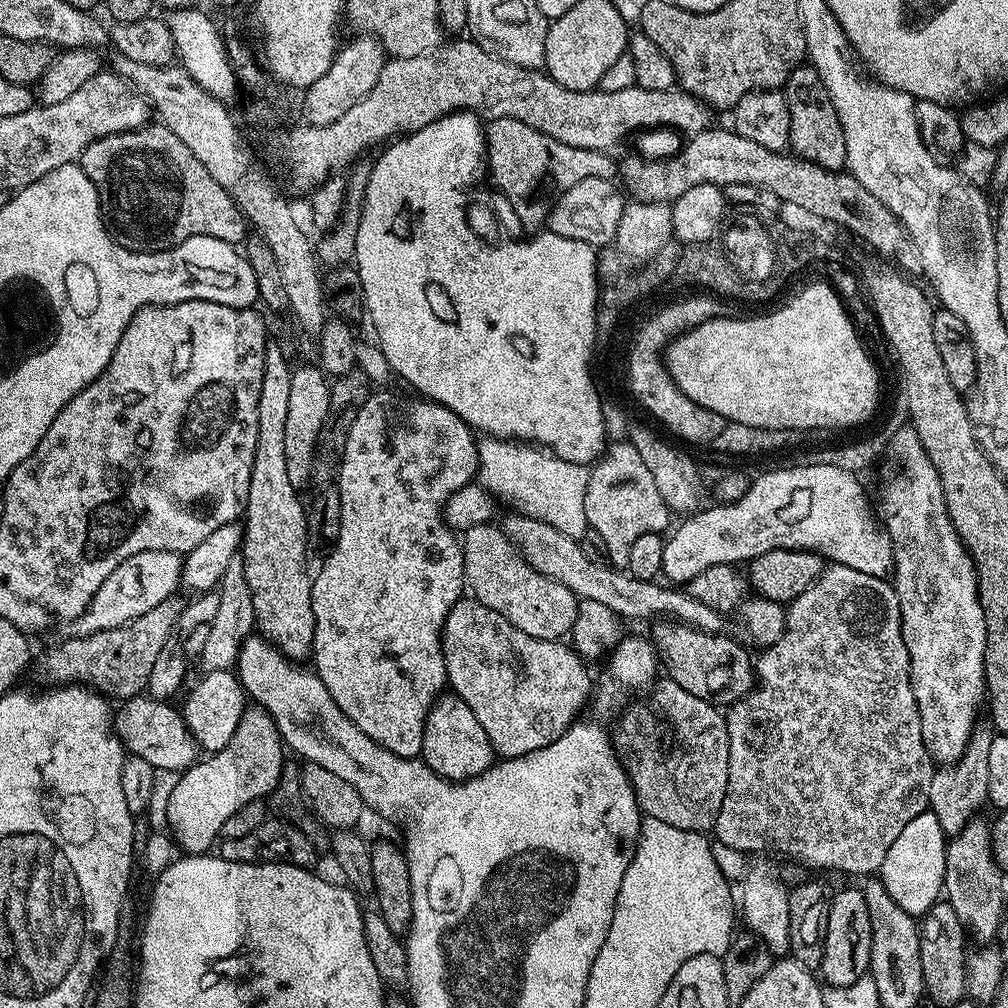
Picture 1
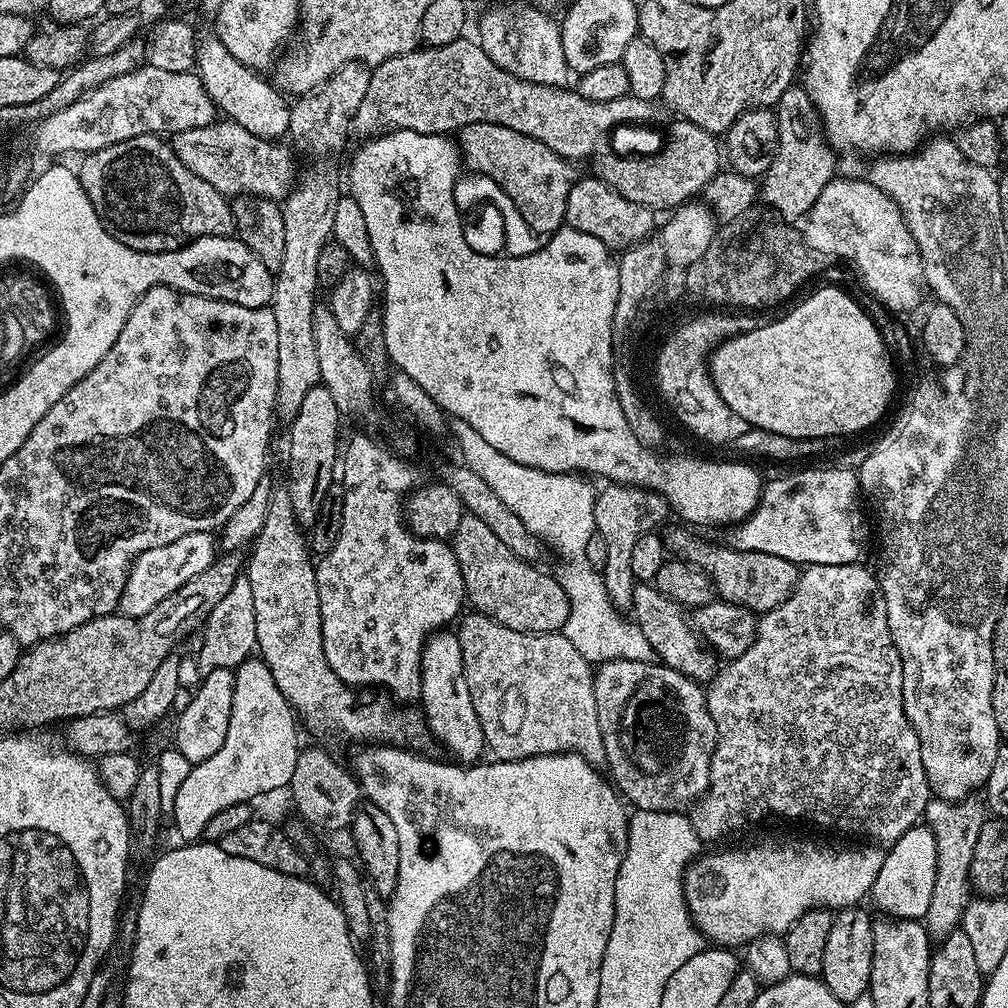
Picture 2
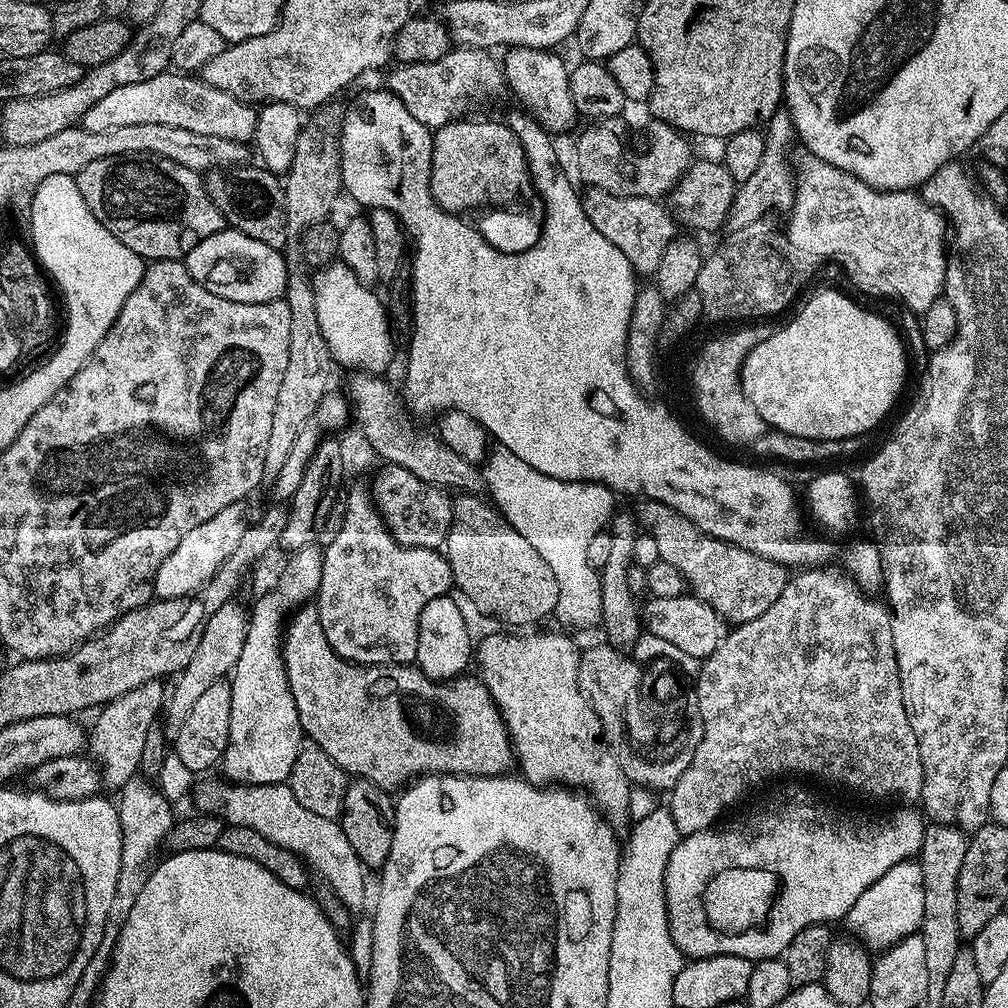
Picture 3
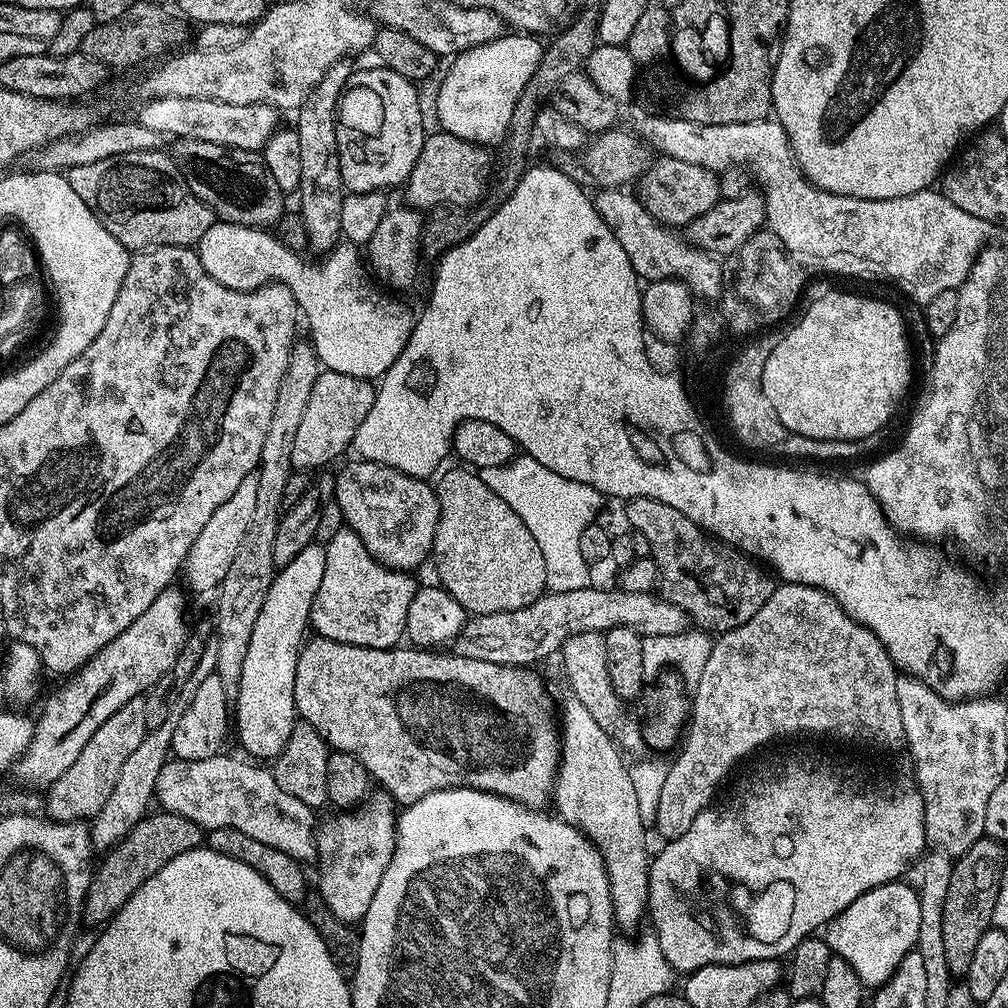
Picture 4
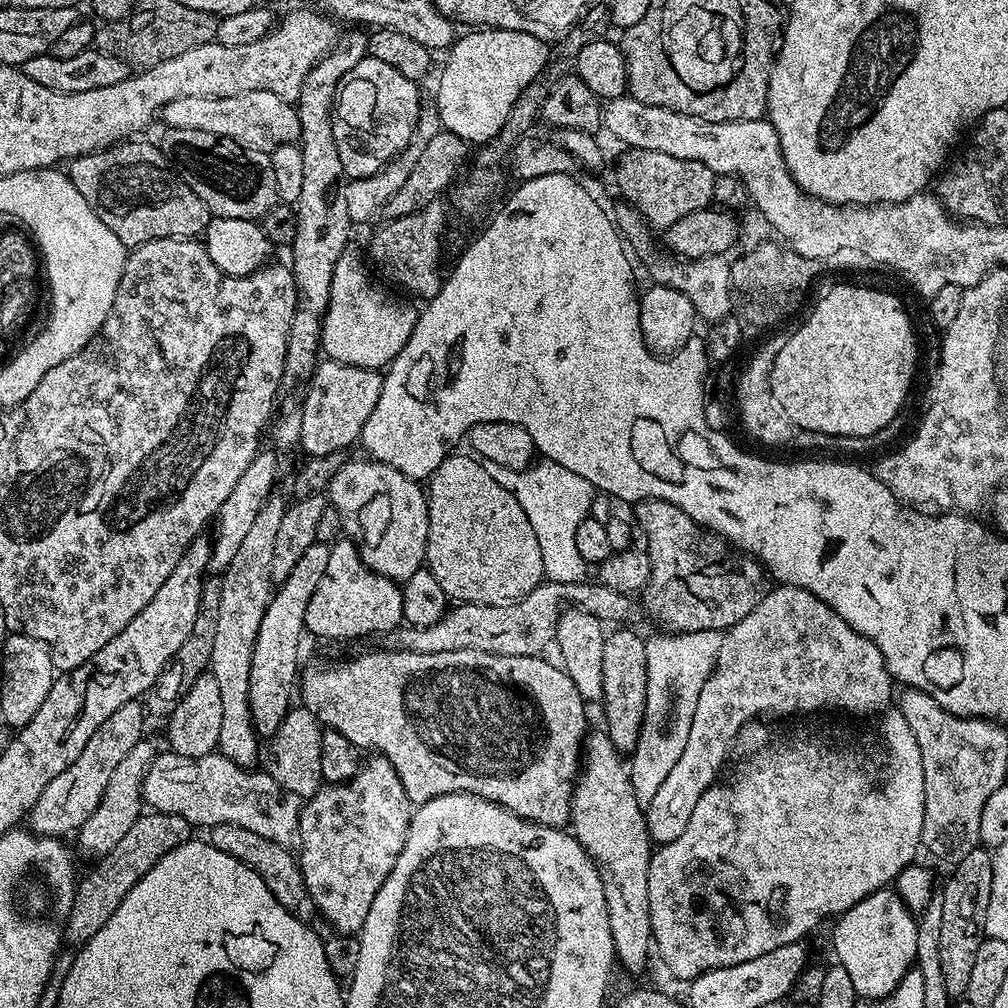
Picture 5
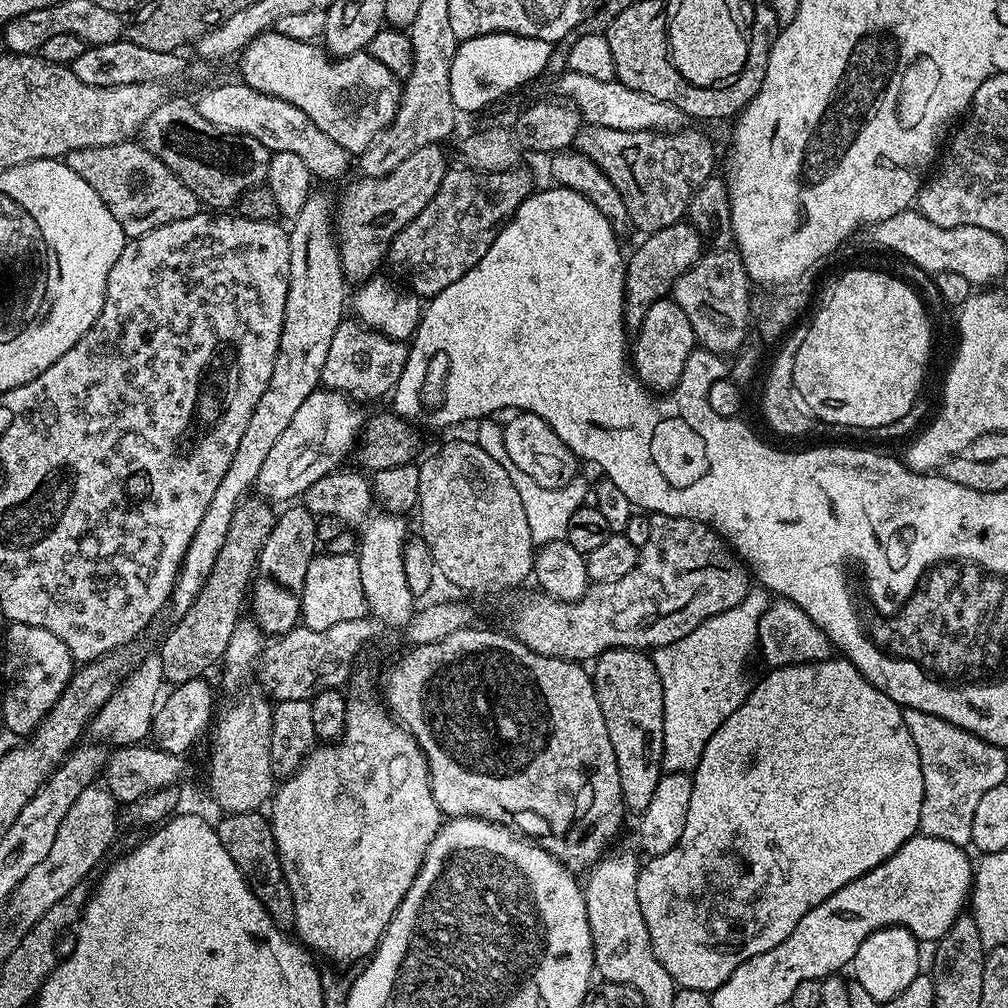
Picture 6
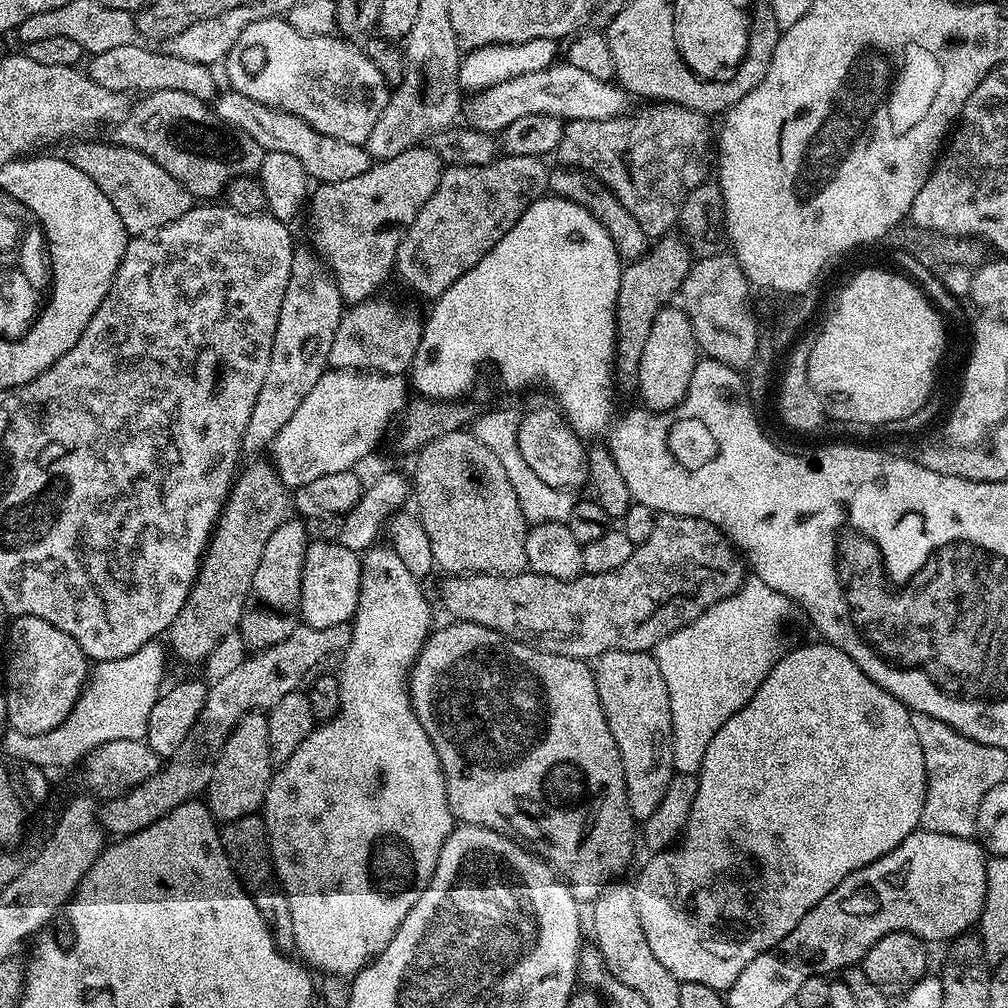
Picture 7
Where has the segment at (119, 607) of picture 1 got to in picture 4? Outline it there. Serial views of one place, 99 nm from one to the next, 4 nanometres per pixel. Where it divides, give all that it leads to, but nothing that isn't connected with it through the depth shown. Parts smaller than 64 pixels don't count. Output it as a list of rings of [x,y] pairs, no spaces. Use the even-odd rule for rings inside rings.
[[[257,473],[246,474],[246,478],[242,478],[241,484],[238,485],[238,490],[234,490],[234,494],[230,494],[230,498],[226,498],[226,502],[222,502],[218,510],[214,510],[210,522],[206,522],[205,528],[202,529],[202,534],[194,538],[182,569],[182,576],[188,579],[189,589],[192,587],[196,592],[211,592],[211,594],[219,589],[230,567],[230,562],[233,561],[234,554],[237,553],[238,546],[246,535],[250,518],[253,517],[257,491]]]

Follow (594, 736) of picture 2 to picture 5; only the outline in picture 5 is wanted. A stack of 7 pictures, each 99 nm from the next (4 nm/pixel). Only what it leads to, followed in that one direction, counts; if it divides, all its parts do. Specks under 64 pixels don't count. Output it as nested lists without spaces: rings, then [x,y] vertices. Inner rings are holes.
[[[600,738],[600,741],[598,741],[596,744],[596,748],[590,749],[589,752],[587,749],[586,760],[587,760],[587,756],[588,756],[588,769],[586,769],[584,772],[584,778],[583,778],[581,784],[579,781],[579,783],[577,783],[575,785],[574,793],[573,793],[573,803],[572,804],[574,807],[574,824],[575,824],[575,820],[576,820],[576,829],[574,829],[574,835],[575,835],[576,841],[584,847],[584,849],[587,851],[588,855],[591,856],[593,862],[596,863],[596,870],[597,870],[598,874],[600,875],[601,890],[604,892],[604,898],[606,900],[606,914],[608,915],[608,921],[610,922],[610,934],[612,935],[612,950],[613,950],[615,959],[618,961],[619,967],[621,964],[621,966],[624,967],[626,971],[640,972],[648,964],[648,955],[650,955],[650,954],[653,955],[653,952],[654,952],[654,945],[652,942],[652,927],[650,926],[650,914],[648,913],[648,871],[650,870],[650,858],[652,857],[652,853],[654,851],[654,845],[653,845],[652,841],[649,840],[649,838],[648,838],[648,823],[646,823],[644,821],[645,809],[642,807],[642,801],[641,801],[640,797],[636,795],[636,789],[634,787],[633,781],[630,779],[630,772],[629,772],[629,776],[628,776],[627,770],[624,769],[623,764],[620,762],[620,760],[622,760],[621,753],[617,752],[614,745],[611,744],[611,742],[608,741],[606,738]]]

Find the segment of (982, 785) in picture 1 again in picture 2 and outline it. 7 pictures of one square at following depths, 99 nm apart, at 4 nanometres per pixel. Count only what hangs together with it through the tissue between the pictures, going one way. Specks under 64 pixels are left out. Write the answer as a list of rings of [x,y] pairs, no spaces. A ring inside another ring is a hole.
[[[975,795],[965,800],[937,800],[932,798],[924,810],[923,823],[934,834],[936,843],[936,873],[931,891],[930,910],[926,910],[923,925],[932,938],[943,938],[960,928],[960,916],[968,904],[970,881],[968,871],[974,858],[974,842],[986,819],[986,804]]]

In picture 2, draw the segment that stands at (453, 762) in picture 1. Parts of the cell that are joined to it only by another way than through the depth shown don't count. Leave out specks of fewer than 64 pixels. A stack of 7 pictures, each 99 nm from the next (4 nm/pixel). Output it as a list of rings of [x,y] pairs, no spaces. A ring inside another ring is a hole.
[[[437,630],[428,637],[422,650],[420,667],[420,699],[424,718],[433,741],[436,740],[449,752],[451,759],[461,766],[471,766],[485,755],[486,745],[478,714],[474,714],[474,702],[470,698],[470,686],[466,686],[466,674],[462,666],[460,637],[452,630]]]

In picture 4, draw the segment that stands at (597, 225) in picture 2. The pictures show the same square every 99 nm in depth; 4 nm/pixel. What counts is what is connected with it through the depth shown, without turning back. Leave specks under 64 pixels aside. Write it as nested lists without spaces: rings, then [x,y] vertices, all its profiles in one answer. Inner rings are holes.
[[[604,188],[595,193],[594,203],[598,214],[610,226],[614,238],[622,242],[630,266],[634,266],[637,276],[651,282],[657,278],[675,278],[683,280],[693,297],[704,300],[717,299],[723,287],[724,272],[720,270],[721,261],[711,252],[704,252],[699,246],[689,242],[683,235],[677,234],[671,227],[655,220],[644,209],[644,203],[628,190]]]

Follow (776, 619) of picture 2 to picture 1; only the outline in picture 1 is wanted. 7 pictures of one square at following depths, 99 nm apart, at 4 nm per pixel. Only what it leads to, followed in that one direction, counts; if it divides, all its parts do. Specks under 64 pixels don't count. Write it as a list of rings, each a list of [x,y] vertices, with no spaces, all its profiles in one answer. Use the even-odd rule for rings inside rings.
[[[832,564],[825,567],[823,574],[812,583],[799,596],[798,599],[791,601],[787,605],[788,621],[784,627],[782,638],[778,638],[778,642],[774,642],[770,647],[763,649],[754,660],[754,690],[749,692],[741,700],[737,700],[735,704],[727,709],[726,719],[728,721],[728,793],[722,802],[722,810],[716,819],[714,836],[717,841],[726,846],[734,846],[734,850],[745,854],[753,854],[752,852],[760,852],[765,848],[768,852],[781,852],[784,856],[789,856],[792,860],[797,860],[800,864],[813,864],[816,868],[833,868],[836,872],[849,872],[852,876],[860,876],[859,878],[868,878],[873,874],[879,873],[882,862],[886,862],[886,854],[890,851],[890,846],[902,832],[903,827],[916,818],[918,814],[927,811],[930,784],[933,781],[933,774],[936,769],[935,761],[925,748],[925,742],[922,740],[922,724],[921,714],[918,712],[918,706],[914,699],[913,686],[910,682],[909,674],[909,651],[906,649],[906,642],[902,638],[902,622],[900,621],[900,603],[896,597],[895,587],[887,579],[879,580],[870,574],[862,574],[862,570],[850,570],[850,566],[845,564]]]

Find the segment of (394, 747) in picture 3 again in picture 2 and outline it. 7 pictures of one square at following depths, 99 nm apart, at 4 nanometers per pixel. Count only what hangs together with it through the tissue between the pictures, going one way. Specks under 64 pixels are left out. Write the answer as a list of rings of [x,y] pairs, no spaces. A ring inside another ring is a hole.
[[[280,486],[273,491],[270,502],[266,506],[266,520],[262,522],[262,530],[251,543],[252,557],[249,555],[246,560],[246,575],[249,578],[251,593],[254,596],[254,621],[257,631],[256,648],[258,649],[259,659],[268,665],[270,674],[274,674],[274,682],[278,686],[278,690],[282,690],[282,694],[288,699],[288,704],[292,707],[292,711],[296,713],[301,721],[304,720],[312,728],[324,732],[344,732],[344,736],[348,740],[364,740],[360,742],[379,742],[384,746],[395,746],[398,748],[407,748],[409,750],[424,750],[427,744],[430,744],[430,733],[428,730],[428,722],[424,718],[424,713],[416,706],[396,706],[400,708],[388,708],[381,716],[376,716],[372,720],[372,724],[364,724],[364,712],[356,705],[357,689],[344,684],[342,678],[338,678],[338,674],[334,674],[334,670],[330,670],[330,662],[326,662],[326,654],[322,650],[322,610],[318,602],[318,586],[316,585],[316,564],[314,557],[309,549],[306,539],[305,529],[301,528],[298,518],[294,518],[294,510],[290,506],[290,498],[288,497],[287,487]]]

